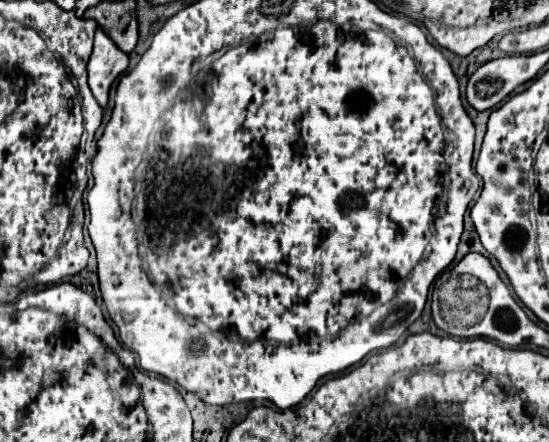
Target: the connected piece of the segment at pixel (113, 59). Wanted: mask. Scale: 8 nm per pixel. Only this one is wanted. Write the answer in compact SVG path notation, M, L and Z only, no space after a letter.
M98 26L94 36L94 50L88 62L88 84L100 106L108 104L112 82L128 68L128 54L122 52L114 40Z

